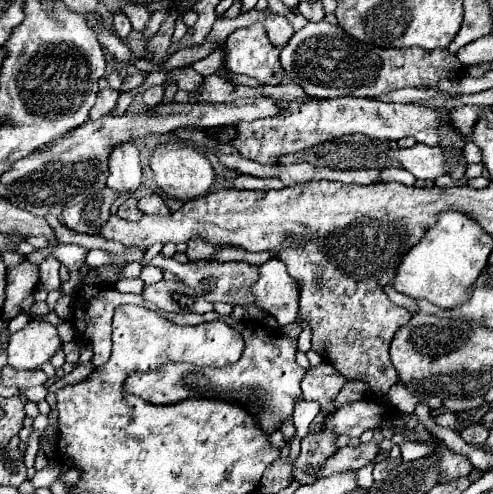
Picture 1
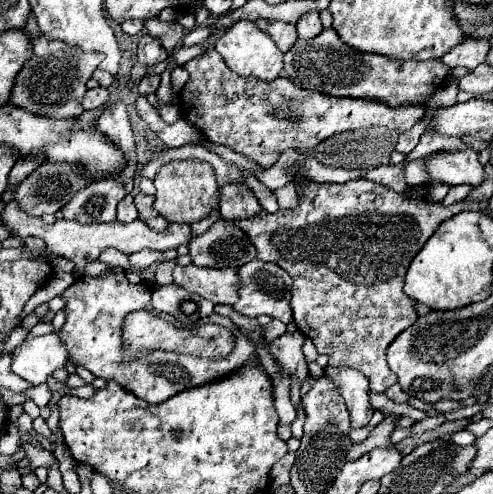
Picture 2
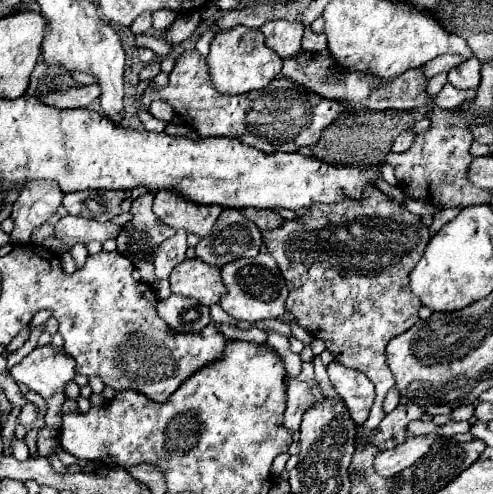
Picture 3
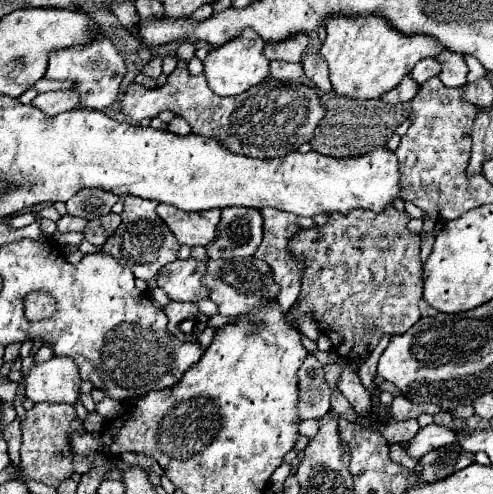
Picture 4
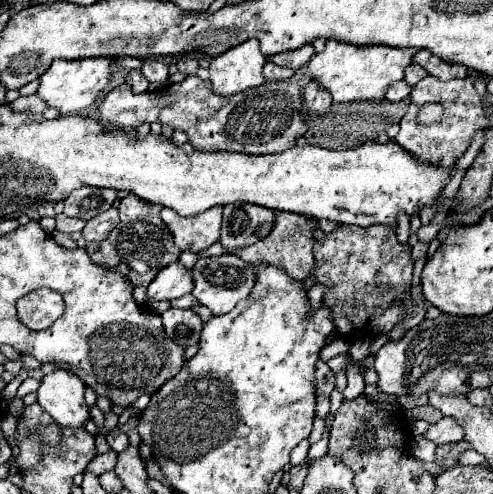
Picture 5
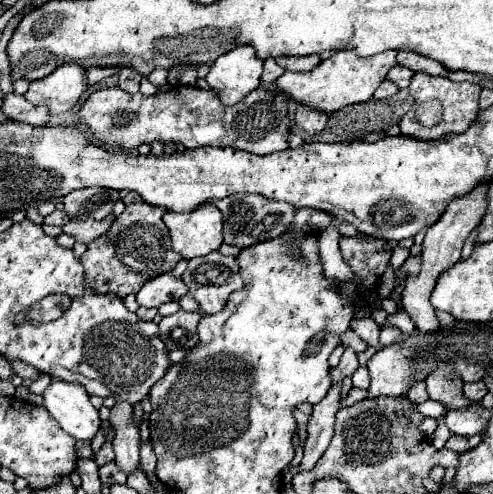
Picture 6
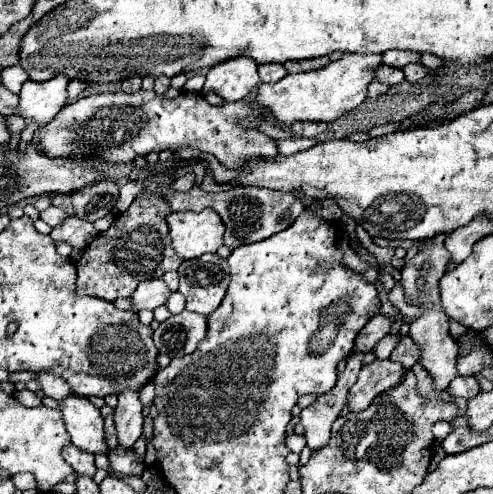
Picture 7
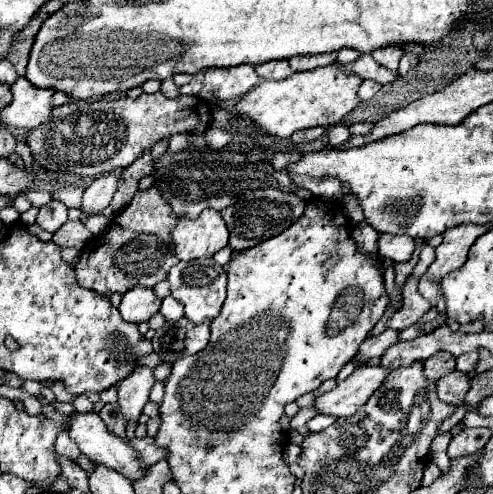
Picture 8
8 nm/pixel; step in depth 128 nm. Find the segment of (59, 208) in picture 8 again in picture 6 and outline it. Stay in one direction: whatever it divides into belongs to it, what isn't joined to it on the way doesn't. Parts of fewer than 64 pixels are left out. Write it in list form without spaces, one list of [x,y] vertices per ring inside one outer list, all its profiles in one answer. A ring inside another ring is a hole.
[[[54,210],[52,214],[48,214],[48,216],[44,218],[44,224],[52,224],[52,226],[64,226],[68,220],[70,220],[70,218],[68,218],[68,214],[66,214],[64,210]]]

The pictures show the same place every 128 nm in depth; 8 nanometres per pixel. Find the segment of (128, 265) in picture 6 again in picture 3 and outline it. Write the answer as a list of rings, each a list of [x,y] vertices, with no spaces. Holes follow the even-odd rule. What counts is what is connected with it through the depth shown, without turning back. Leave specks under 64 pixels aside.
[[[146,192],[132,200],[132,220],[122,226],[118,234],[118,252],[126,256],[132,264],[152,262],[152,252],[166,240],[174,236],[174,228],[164,226],[152,212],[154,194]]]

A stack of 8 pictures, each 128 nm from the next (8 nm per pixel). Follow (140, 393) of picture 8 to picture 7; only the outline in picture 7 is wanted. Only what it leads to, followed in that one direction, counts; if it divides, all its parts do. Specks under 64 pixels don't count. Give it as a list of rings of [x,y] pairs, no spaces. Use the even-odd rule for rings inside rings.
[[[124,390],[118,394],[118,406],[114,412],[114,424],[118,430],[118,444],[132,448],[132,444],[142,434],[142,402],[138,392]]]

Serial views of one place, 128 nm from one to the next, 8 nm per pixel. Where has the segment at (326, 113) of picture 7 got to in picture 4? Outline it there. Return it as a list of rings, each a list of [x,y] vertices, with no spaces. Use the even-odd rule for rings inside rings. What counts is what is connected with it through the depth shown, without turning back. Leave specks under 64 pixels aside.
[[[378,16],[330,18],[326,22],[326,32],[328,34],[326,34],[326,40],[320,48],[320,56],[326,60],[326,64],[330,68],[330,82],[332,82],[334,92],[338,96],[348,96],[348,98],[362,98],[362,100],[380,98],[382,94],[390,92],[396,84],[400,84],[400,80],[414,68],[416,62],[420,62],[424,58],[432,58],[440,50],[444,50],[430,36],[400,36],[400,32],[390,28],[390,24]]]

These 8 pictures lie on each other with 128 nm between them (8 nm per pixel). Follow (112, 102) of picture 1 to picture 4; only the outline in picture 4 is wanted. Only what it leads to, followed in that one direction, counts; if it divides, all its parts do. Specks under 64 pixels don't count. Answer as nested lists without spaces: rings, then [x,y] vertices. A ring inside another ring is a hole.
[[[58,90],[58,92],[38,94],[32,100],[32,106],[36,106],[38,110],[42,110],[46,116],[56,116],[56,114],[74,110],[78,104],[76,104],[76,96],[72,96],[72,92]]]

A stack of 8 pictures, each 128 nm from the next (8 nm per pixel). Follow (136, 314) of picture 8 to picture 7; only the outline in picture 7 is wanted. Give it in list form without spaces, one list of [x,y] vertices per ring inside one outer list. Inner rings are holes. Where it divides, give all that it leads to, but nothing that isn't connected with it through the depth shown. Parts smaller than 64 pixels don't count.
[[[148,280],[144,284],[138,284],[138,288],[130,296],[130,302],[136,312],[156,310],[168,300],[168,296],[170,296],[170,290],[162,280]]]

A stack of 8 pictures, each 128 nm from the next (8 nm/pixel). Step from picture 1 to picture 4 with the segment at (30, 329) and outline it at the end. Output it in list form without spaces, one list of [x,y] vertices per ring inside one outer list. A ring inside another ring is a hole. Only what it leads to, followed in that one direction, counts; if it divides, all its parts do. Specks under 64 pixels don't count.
[[[52,358],[34,368],[24,376],[26,396],[32,402],[52,404],[76,404],[80,397],[81,378],[76,364],[70,358]]]

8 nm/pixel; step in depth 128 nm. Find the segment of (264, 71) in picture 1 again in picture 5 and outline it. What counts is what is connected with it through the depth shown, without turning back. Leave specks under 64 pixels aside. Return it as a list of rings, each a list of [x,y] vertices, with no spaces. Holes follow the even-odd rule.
[[[248,40],[216,58],[210,60],[210,82],[212,82],[212,88],[218,96],[232,96],[236,92],[242,92],[242,90],[248,90],[252,86],[258,86],[264,82],[264,76],[262,76],[262,68],[266,64],[266,56],[260,52],[258,48],[258,42],[256,40]]]

